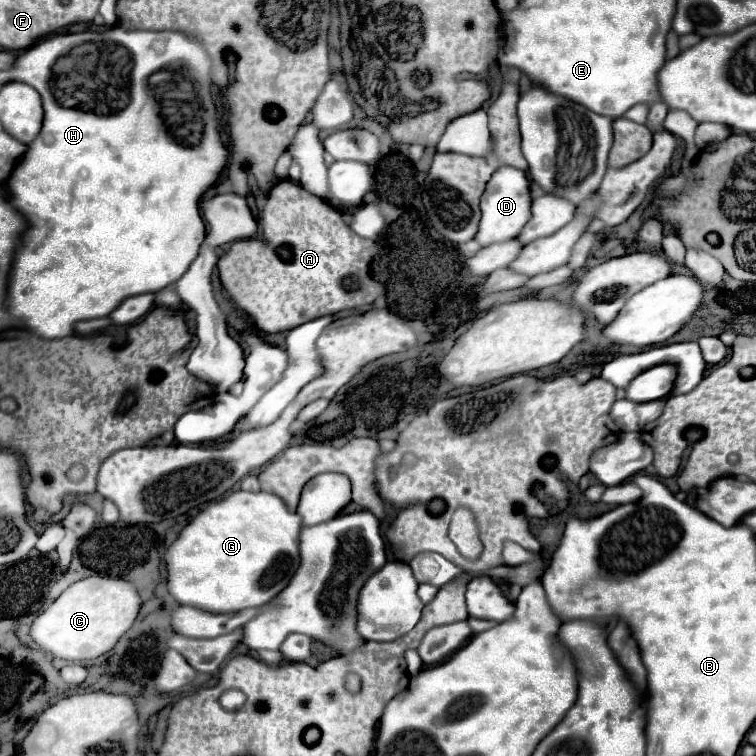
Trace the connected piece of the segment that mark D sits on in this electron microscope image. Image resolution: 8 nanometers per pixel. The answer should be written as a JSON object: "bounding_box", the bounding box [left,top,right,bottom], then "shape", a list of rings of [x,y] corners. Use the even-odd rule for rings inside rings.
{"bounding_box":[476,166,532,246],"shape":[[[502,166],[492,174],[492,180],[486,184],[486,192],[482,196],[480,208],[482,208],[482,220],[480,220],[480,230],[476,234],[476,240],[482,246],[494,244],[494,242],[504,242],[510,238],[516,238],[524,224],[532,218],[530,212],[532,198],[530,198],[530,180],[526,178],[526,172],[516,170],[512,166]]]}

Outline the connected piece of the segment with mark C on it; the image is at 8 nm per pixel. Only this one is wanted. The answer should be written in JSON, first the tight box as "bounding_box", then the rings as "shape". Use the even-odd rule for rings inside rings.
{"bounding_box":[30,576,142,660],"shape":[[[90,576],[66,588],[32,624],[30,636],[34,642],[54,656],[64,660],[92,660],[110,652],[120,636],[128,632],[138,618],[142,598],[136,586],[122,578]]]}

